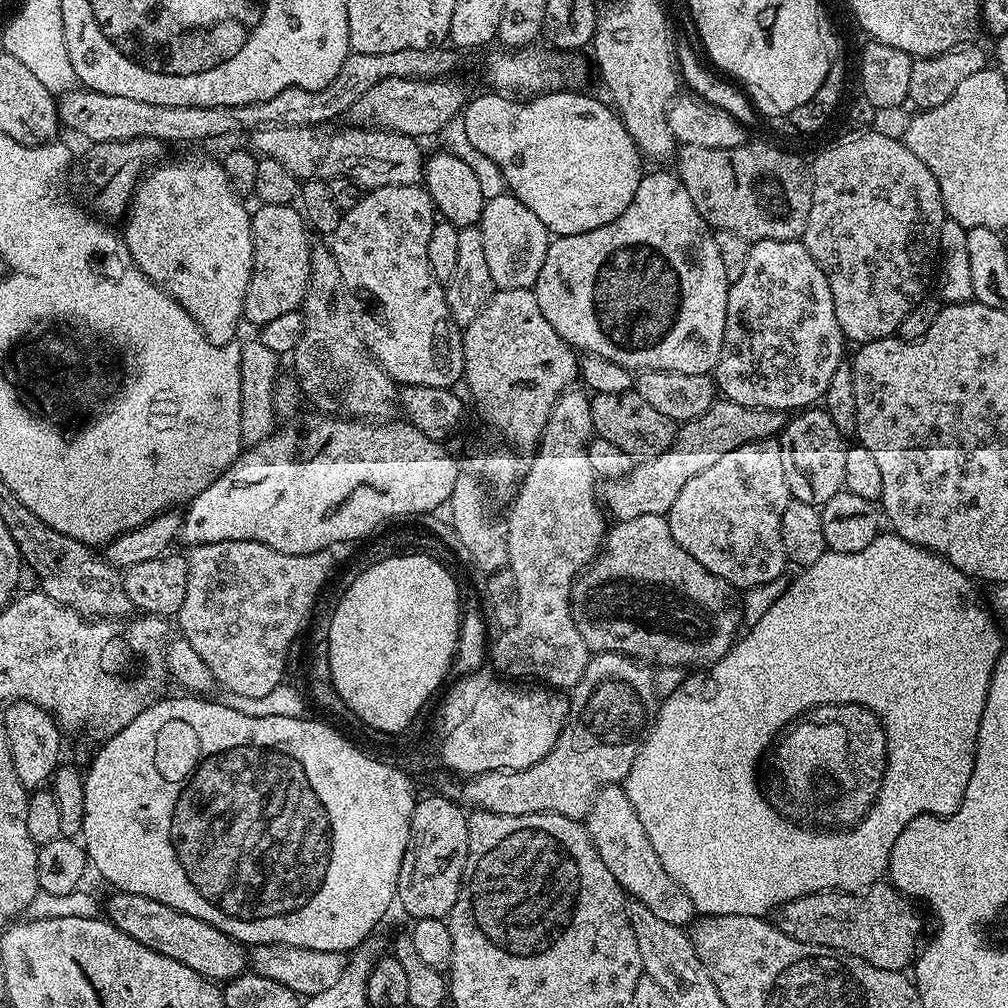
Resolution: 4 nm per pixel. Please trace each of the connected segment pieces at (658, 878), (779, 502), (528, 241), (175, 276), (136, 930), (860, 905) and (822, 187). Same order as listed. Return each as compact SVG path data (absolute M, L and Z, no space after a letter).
M610 784L599 792L588 811L586 827L598 850L598 858L606 862L606 870L614 874L631 899L654 910L654 914L658 914L662 922L670 922L670 926L684 928L697 919L698 913L694 902L690 902L690 894L686 894L686 890L682 890L682 886L662 870L662 862L658 862L658 854L654 854L654 846L650 846L650 838L646 838L646 830L642 830L642 822L638 822L638 814L620 784Z
M779 439L759 440L730 450L714 466L690 478L674 506L670 506L666 519L674 542L694 562L702 562L710 574L743 590L785 575L782 514L789 499Z
M511 194L485 200L479 212L478 227L493 285L500 290L535 289L538 270L542 270L542 262L546 262L550 243L547 226L535 216L530 206L518 202Z
M192 156L189 160L176 160L173 164L168 163L164 162L153 167L137 184L136 191L132 193L132 202L126 213L126 219L123 221L124 228L122 227L124 245L130 250L132 260L138 266L138 270L142 270L142 274L146 278L150 278L155 284L159 284L165 292L172 295L186 310L186 314L190 314L190 318L194 318L194 322L198 322L202 334L206 334L206 338L210 338L210 342L215 344L233 343L237 339L236 331L239 330L240 324L242 325L244 320L246 286L250 286L250 274L254 266L250 208L243 204L245 201L242 196L232 188L231 179L227 177L226 170L219 159L207 160L204 156Z
M119 890L111 894L106 919L122 930L122 934L134 938L134 942L142 942L142 946L150 946L150 950L158 950L158 954L166 954L166 958L182 962L182 966L190 966L190 970L202 974L207 980L227 982L245 971L245 949L222 930L210 926L210 922L202 922L202 918L194 918L142 894Z
M891 883L872 884L858 892L811 892L802 898L794 898L786 902L775 913L774 923L790 938L807 944L821 944L834 952L843 952L845 956L853 956L859 960L870 962L870 966L878 966L882 970L904 972L915 961L921 947L924 932L924 920L916 913L917 905L903 896Z
M863 130L838 137L832 143L825 143L813 160L810 160L810 171L812 173L812 201L810 202L810 218L806 218L806 230L802 237L806 250L822 266L822 274L826 274L826 282L830 282L830 294L834 298L834 314L838 314L838 326L842 330L845 341L853 345L869 344L878 338L886 338L899 333L902 326L902 318L914 310L914 306L925 299L928 283L934 280L934 265L938 260L940 251L940 231L942 222L946 218L942 194L934 174L930 174L930 166L914 154L904 145L903 139L887 136L884 132L872 132L873 130Z

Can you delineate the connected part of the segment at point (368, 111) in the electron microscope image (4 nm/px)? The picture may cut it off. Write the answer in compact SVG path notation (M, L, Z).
M386 78L378 86L370 86L346 116L353 125L384 128L403 136L435 137L447 124L457 119L464 111L466 95L456 78L438 80L411 80L410 78Z

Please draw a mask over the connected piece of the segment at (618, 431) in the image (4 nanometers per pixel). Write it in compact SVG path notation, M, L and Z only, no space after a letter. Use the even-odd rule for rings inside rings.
M635 390L626 392L597 392L591 397L592 431L606 438L618 450L626 450L634 458L661 456L672 445L678 428L666 414L654 410Z

